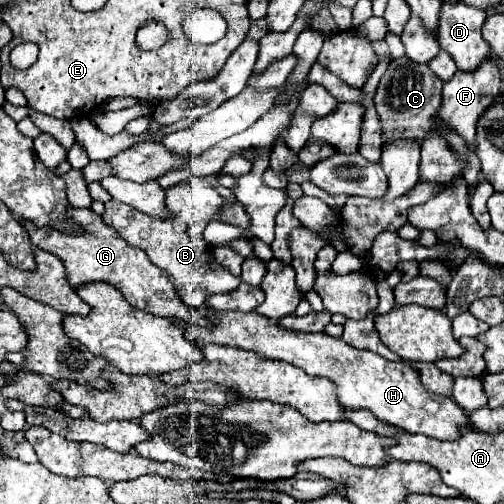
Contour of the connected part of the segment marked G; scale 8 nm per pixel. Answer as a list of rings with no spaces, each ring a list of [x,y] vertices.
[[[69,207],[69,215],[81,225],[81,233],[77,235],[67,235],[61,233],[53,227],[33,227],[29,225],[29,221],[23,221],[23,227],[29,233],[29,241],[31,245],[49,251],[53,255],[57,255],[63,265],[65,265],[65,273],[67,273],[67,281],[73,289],[77,289],[79,285],[85,283],[93,283],[93,281],[105,281],[113,287],[117,287],[125,301],[141,311],[147,311],[151,315],[159,315],[159,317],[189,317],[189,309],[187,305],[181,301],[179,293],[175,291],[173,283],[165,277],[165,273],[155,267],[149,257],[145,257],[145,253],[141,253],[141,249],[135,249],[131,245],[125,245],[125,239],[113,231],[111,227],[107,227],[101,219],[101,215],[93,213],[91,209],[73,209]]]

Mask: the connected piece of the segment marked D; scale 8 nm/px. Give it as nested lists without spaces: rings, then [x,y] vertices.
[[[457,1],[453,5],[451,3],[443,3],[443,7],[441,7],[439,45],[441,45],[441,49],[445,49],[453,57],[453,61],[455,61],[459,71],[473,71],[473,69],[481,67],[481,63],[493,59],[489,45],[481,37],[481,25],[485,23],[485,17],[487,15],[485,15],[483,9],[465,5],[463,1]]]

